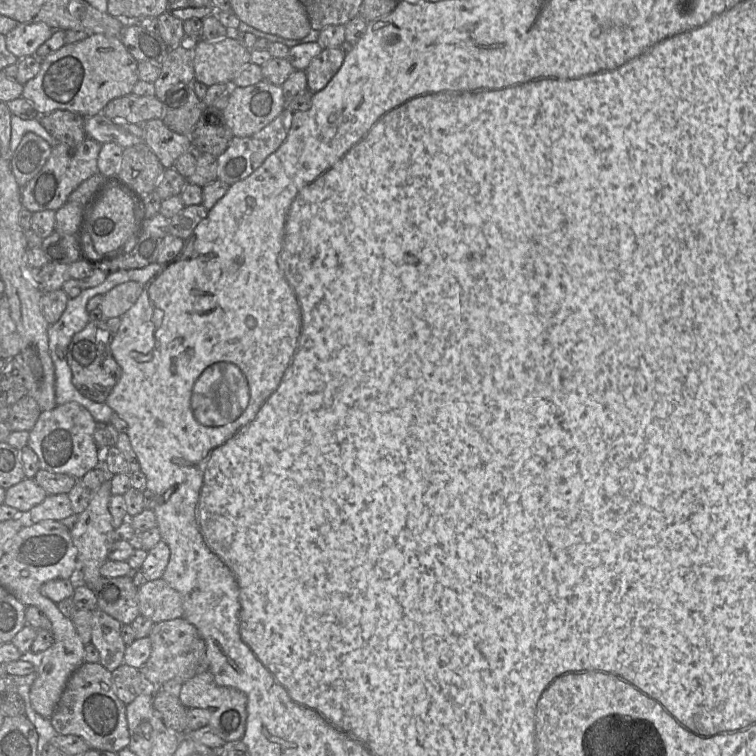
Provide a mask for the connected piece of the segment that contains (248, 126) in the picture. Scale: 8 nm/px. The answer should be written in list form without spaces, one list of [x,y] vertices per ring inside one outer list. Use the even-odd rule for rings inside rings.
[[[261,80],[250,86],[231,87],[223,115],[234,137],[247,137],[259,132],[283,110],[282,87]]]

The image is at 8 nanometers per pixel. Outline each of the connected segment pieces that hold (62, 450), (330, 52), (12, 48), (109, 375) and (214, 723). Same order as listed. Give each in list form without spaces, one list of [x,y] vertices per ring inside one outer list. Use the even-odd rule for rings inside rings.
[[[77,402],[57,405],[54,409],[41,412],[35,426],[29,431],[28,447],[38,456],[40,468],[54,473],[70,475],[80,480],[88,471],[102,466],[102,452],[93,439],[96,421],[91,413]]]
[[[328,47],[314,57],[304,70],[307,90],[316,93],[327,86],[340,69],[345,54],[339,47]]]
[[[19,23],[6,34],[6,47],[18,59],[33,56],[54,29],[44,23]]]
[[[90,320],[83,330],[72,337],[66,353],[72,383],[82,395],[98,403],[106,402],[122,375],[122,369],[111,351],[114,335],[106,320]]]
[[[209,670],[183,682],[179,699],[187,709],[203,708],[209,711],[209,726],[224,742],[243,738],[247,719],[247,696],[238,689],[219,686]]]

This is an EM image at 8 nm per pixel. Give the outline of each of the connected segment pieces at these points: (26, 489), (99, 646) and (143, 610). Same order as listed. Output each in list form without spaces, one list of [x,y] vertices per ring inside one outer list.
[[[25,477],[19,483],[7,488],[4,503],[26,515],[31,508],[41,503],[48,495],[34,478]]]
[[[92,611],[91,643],[99,652],[99,663],[110,672],[123,664],[127,645],[121,635],[121,626],[117,619],[106,612]]]
[[[163,578],[147,580],[138,588],[140,613],[154,623],[183,616],[181,595]]]

